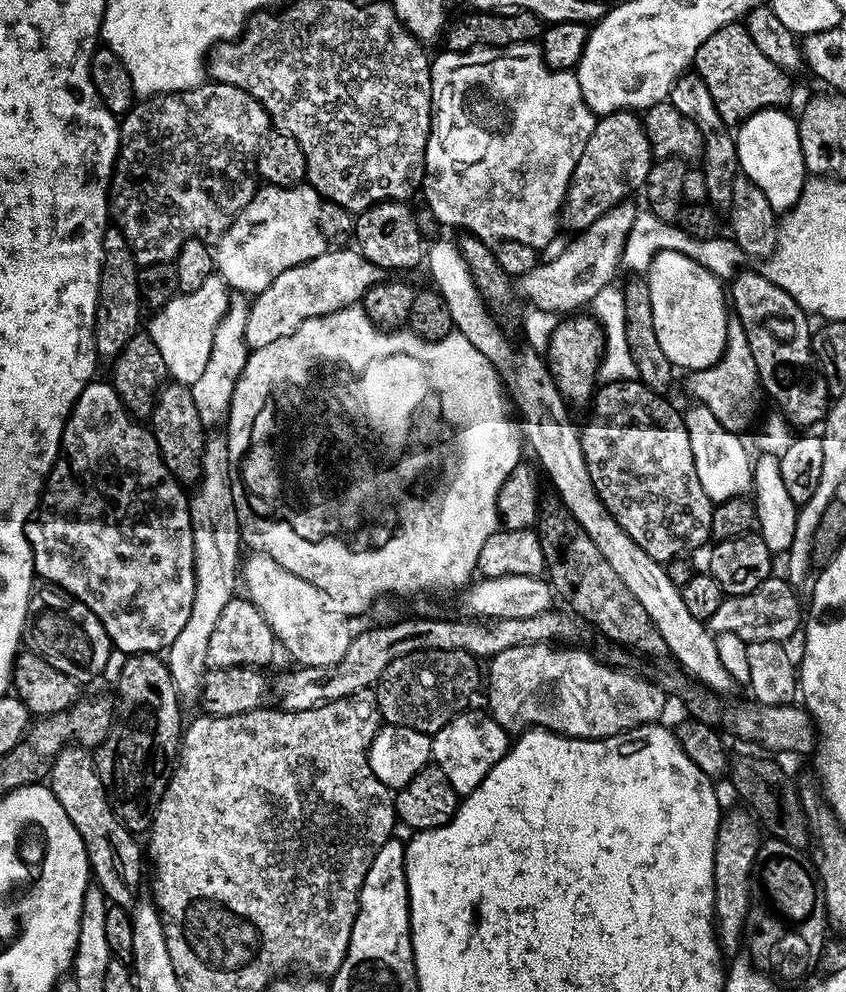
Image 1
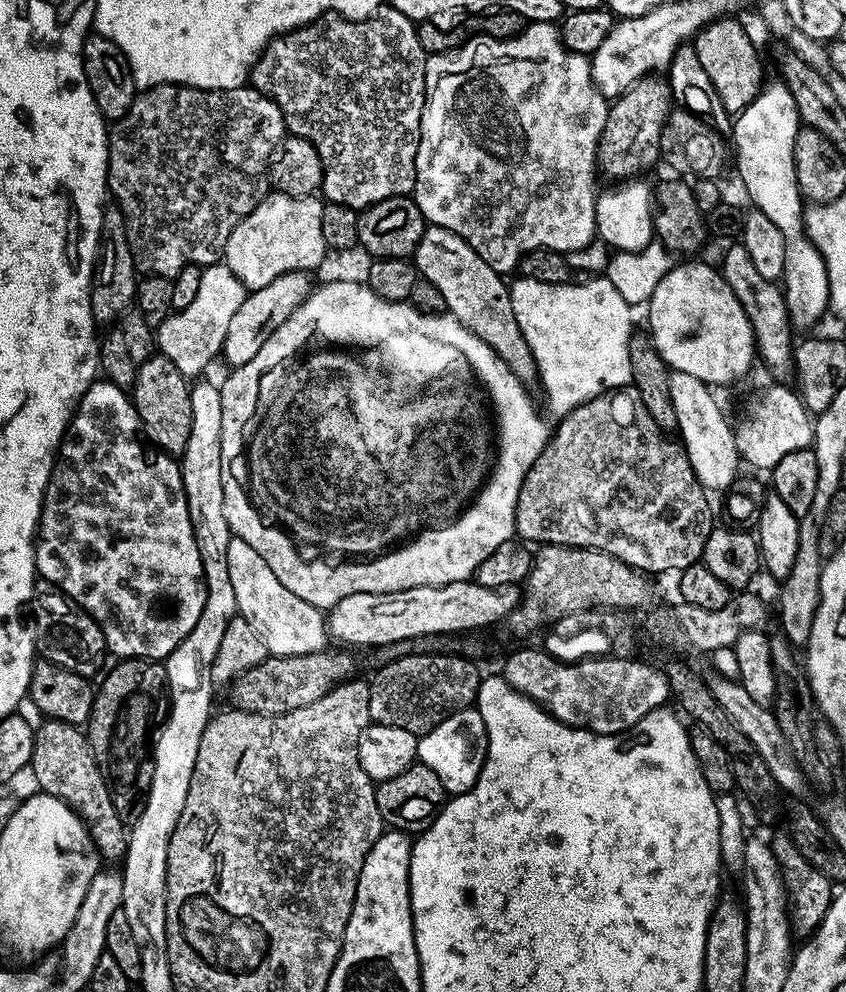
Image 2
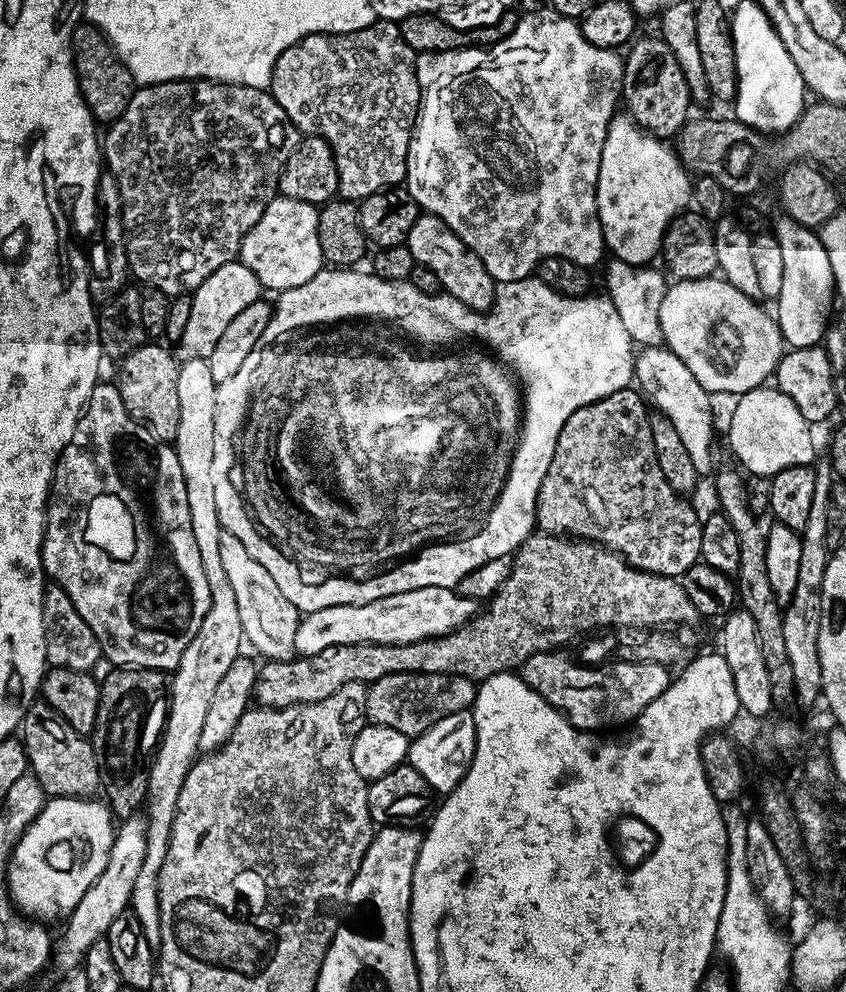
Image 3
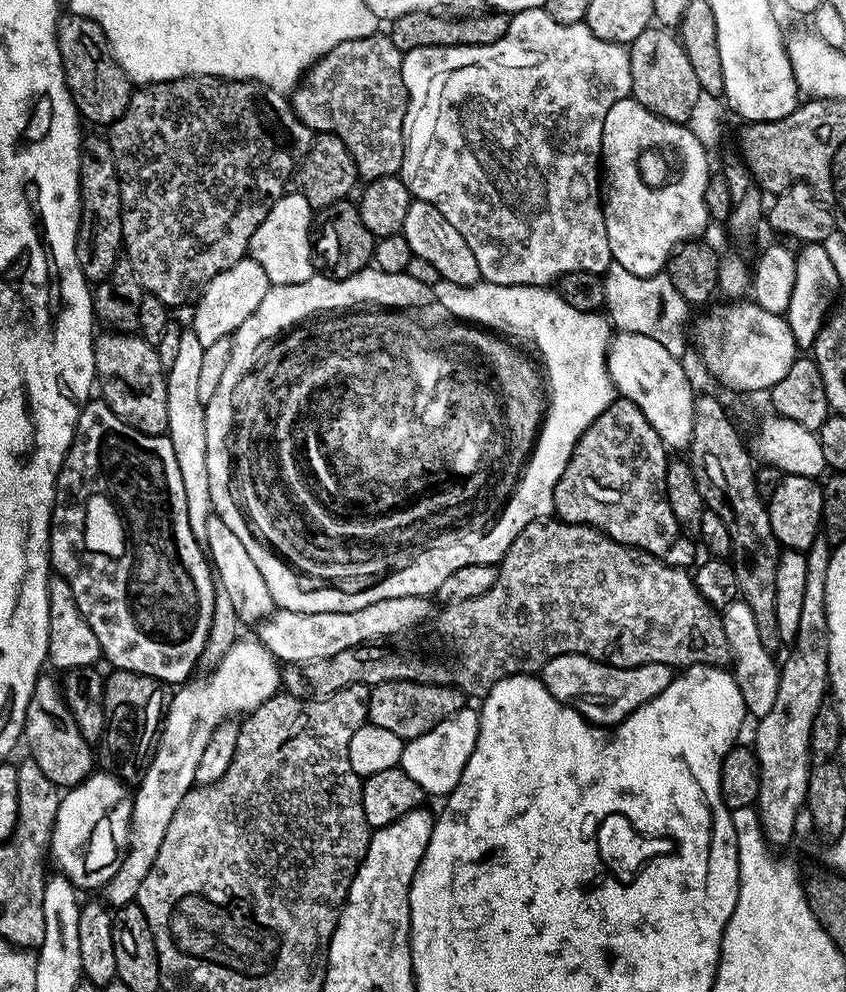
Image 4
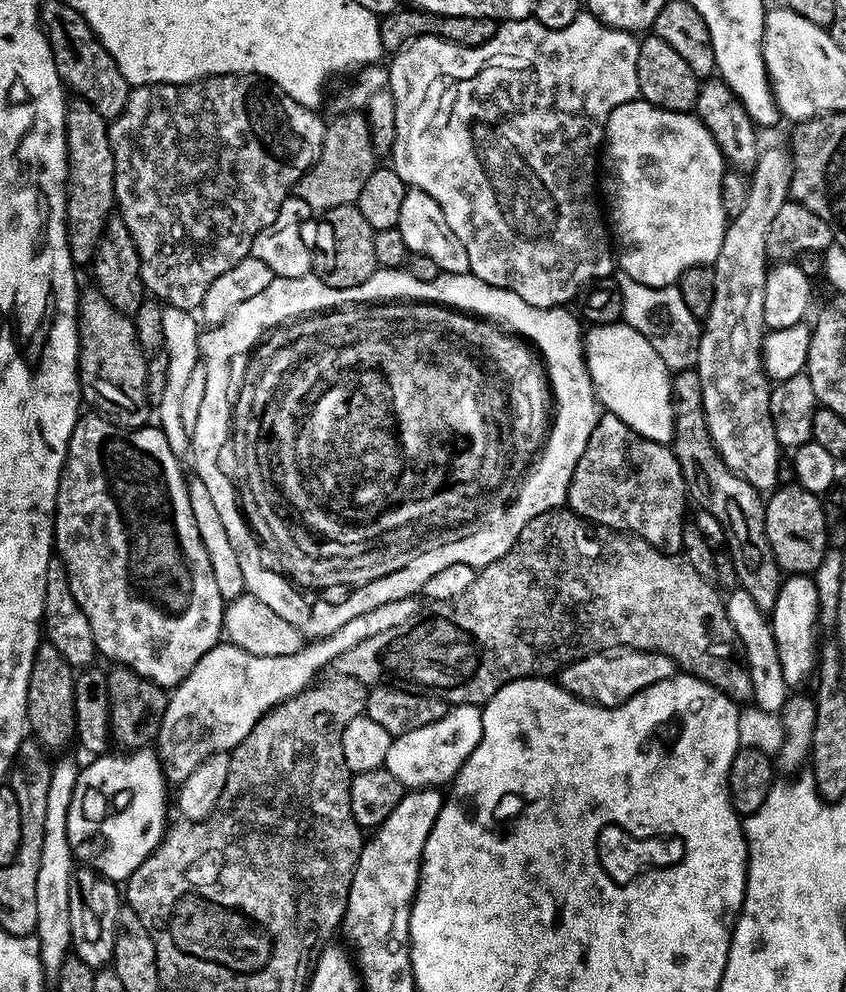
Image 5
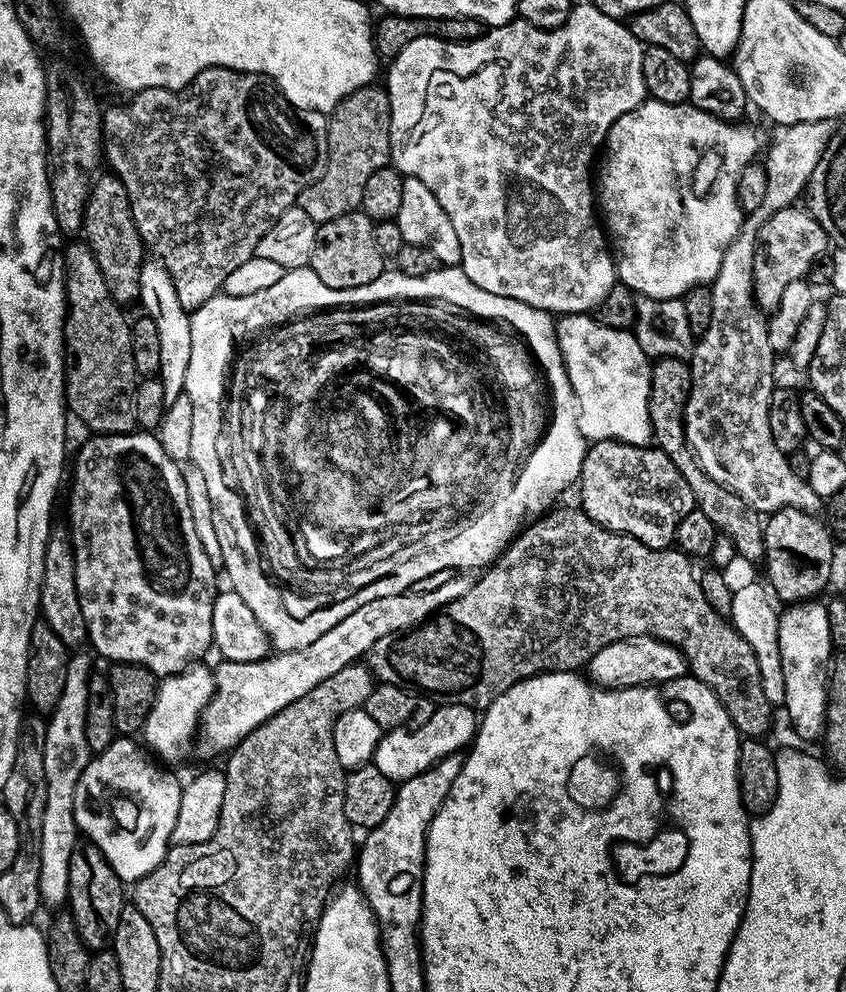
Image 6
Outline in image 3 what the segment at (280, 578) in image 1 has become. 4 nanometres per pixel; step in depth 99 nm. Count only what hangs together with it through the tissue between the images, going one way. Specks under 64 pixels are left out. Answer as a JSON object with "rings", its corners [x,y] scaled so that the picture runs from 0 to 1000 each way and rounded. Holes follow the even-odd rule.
{"rings":[[[261,535],[260,549],[262,571],[277,589],[277,603],[281,603],[281,623],[286,623],[290,646],[294,650],[298,648],[317,665],[346,664],[350,657],[348,641],[352,639],[357,618],[337,603],[333,595],[329,595],[329,587],[319,583],[319,578],[291,558],[291,550],[286,550],[277,538]]]}

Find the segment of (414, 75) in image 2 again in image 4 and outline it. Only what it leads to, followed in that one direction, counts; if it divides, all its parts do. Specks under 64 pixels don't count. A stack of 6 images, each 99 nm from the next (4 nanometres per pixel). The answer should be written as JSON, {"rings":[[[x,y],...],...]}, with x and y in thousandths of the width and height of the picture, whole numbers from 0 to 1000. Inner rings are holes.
{"rings":[[[446,34],[434,36],[433,38],[418,38],[414,42],[404,42],[400,46],[395,46],[395,50],[390,50],[385,55],[378,57],[363,73],[359,74],[353,85],[345,90],[343,94],[343,104],[345,110],[349,111],[350,117],[370,134],[394,133],[400,139],[404,139],[404,143],[409,147],[409,151],[414,151],[414,155],[421,164],[421,175],[427,182],[446,181],[447,179],[456,179],[457,177],[467,177],[472,174],[475,167],[475,159],[478,158],[478,142],[480,140],[480,118],[485,113],[485,105],[482,109],[482,89],[483,86],[475,75],[475,67],[478,66],[478,53],[470,50],[470,46],[466,46],[466,42],[457,34]]]}

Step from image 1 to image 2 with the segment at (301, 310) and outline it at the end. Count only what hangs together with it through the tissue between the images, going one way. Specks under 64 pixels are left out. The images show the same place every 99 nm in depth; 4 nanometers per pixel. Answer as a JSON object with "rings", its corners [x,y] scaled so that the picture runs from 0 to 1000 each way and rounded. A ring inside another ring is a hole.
{"rings":[[[345,273],[330,277],[318,287],[299,291],[290,297],[286,308],[281,310],[265,342],[264,362],[267,361],[273,370],[284,370],[300,361],[305,353],[314,346],[318,338],[326,334],[338,321],[356,307],[371,291],[364,274]]]}

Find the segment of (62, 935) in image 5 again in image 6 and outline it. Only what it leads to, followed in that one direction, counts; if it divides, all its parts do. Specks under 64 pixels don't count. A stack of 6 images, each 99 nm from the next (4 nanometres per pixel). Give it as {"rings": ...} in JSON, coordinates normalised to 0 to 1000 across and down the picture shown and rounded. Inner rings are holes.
{"rings":[[[99,655],[91,656],[82,664],[73,704],[69,704],[69,712],[54,726],[54,817],[50,817],[50,845],[45,849],[45,893],[48,908],[53,912],[76,913],[80,909],[83,861],[87,861],[87,853],[92,850],[92,836],[87,829],[87,796],[106,765],[102,748],[102,700],[104,683],[110,676],[111,670],[104,666]]]}

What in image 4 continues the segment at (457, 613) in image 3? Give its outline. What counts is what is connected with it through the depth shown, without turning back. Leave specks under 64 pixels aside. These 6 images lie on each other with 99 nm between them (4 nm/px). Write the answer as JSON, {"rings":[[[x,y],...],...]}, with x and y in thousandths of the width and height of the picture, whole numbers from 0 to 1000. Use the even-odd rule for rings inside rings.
{"rings":[[[481,601],[442,607],[437,611],[428,611],[428,615],[417,617],[357,619],[326,615],[306,630],[309,633],[305,644],[314,651],[314,655],[322,657],[327,666],[337,670],[361,669],[376,663],[390,663],[400,659],[400,655],[485,637],[488,633],[500,630],[512,620],[509,608],[512,609],[512,606],[505,601]]]}

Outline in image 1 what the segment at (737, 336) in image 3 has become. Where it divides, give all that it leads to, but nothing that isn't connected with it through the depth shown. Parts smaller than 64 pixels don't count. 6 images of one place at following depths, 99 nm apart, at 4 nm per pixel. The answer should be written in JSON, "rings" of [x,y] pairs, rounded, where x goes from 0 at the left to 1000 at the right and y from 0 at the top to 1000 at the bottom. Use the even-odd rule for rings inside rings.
{"rings":[[[780,253],[761,279],[768,292],[771,321],[780,352],[796,370],[814,375],[845,368],[856,358],[863,341],[863,317],[852,281],[800,253]]]}

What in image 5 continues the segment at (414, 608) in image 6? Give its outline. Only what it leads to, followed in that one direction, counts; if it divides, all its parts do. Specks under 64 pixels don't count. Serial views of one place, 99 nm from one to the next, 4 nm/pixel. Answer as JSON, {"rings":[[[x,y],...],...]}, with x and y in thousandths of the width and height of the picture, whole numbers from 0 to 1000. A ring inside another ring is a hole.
{"rings":[[[491,604],[467,605],[456,607],[456,611],[447,611],[442,615],[433,615],[433,619],[423,619],[423,623],[414,623],[414,627],[404,630],[398,637],[391,641],[381,641],[361,648],[353,657],[342,661],[301,661],[281,651],[261,647],[254,649],[220,679],[214,690],[202,695],[199,711],[194,717],[194,723],[189,729],[189,741],[187,743],[187,761],[190,770],[194,772],[195,783],[204,791],[213,791],[216,786],[225,784],[229,776],[243,764],[248,764],[259,758],[273,759],[275,754],[281,753],[300,736],[300,732],[319,715],[332,710],[335,706],[342,706],[344,702],[351,702],[370,689],[369,685],[381,674],[387,674],[392,666],[400,663],[400,659],[409,659],[414,651],[423,651],[423,647],[433,647],[433,643],[442,643],[442,639],[452,639],[452,635],[461,635],[466,631],[486,629],[493,624]]]}

